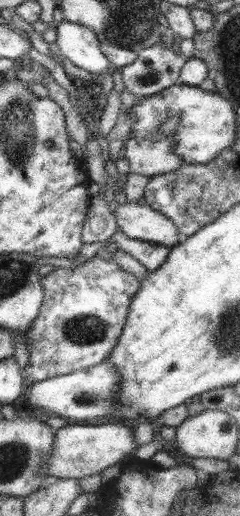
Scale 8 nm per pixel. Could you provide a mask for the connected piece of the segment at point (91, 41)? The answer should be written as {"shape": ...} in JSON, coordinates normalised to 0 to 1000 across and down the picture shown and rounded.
{"shape":[[[242,37],[229,52],[225,83],[313,130],[354,134],[388,145],[421,143],[458,130],[442,107],[421,103],[421,83],[383,56],[263,37]]]}

